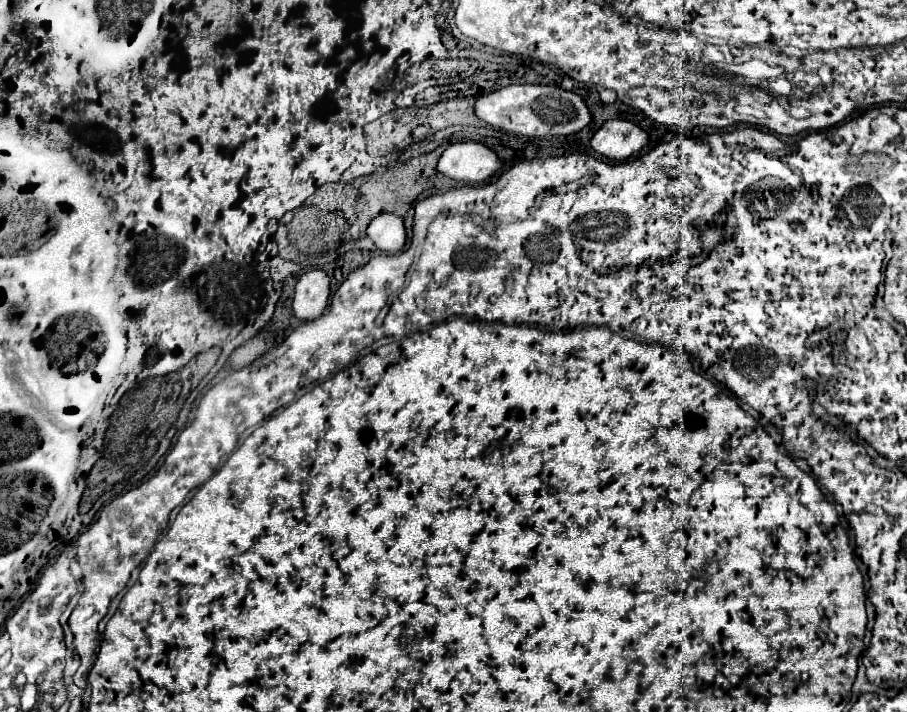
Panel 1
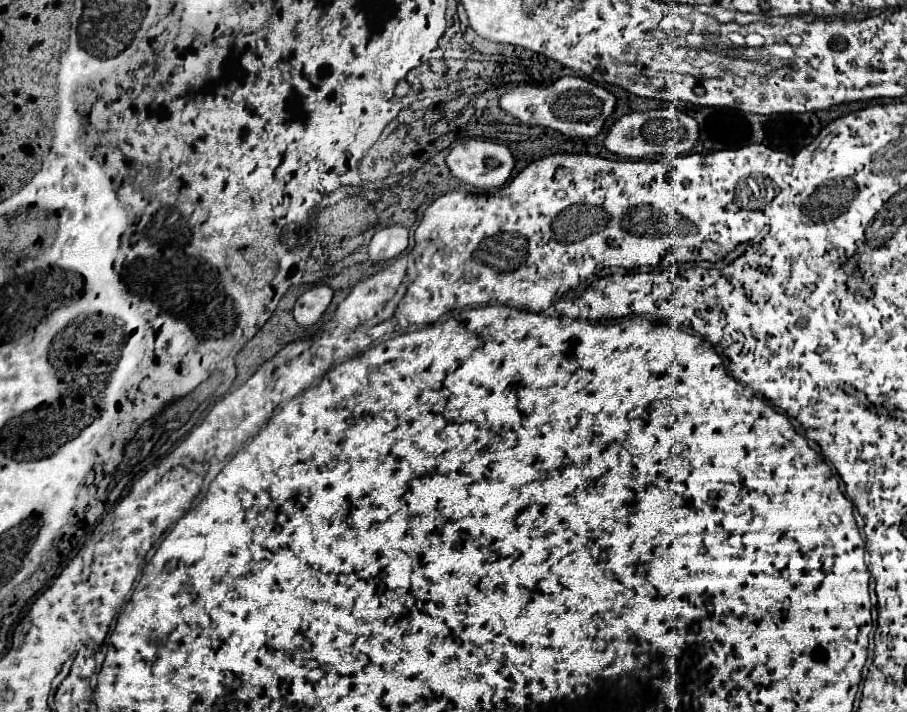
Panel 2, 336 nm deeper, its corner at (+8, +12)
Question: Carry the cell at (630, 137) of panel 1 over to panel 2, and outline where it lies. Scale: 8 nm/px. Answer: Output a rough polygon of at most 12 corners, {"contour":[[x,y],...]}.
{"contour":[[670,110],[620,116],[604,148],[620,158],[682,156],[694,118]]}

